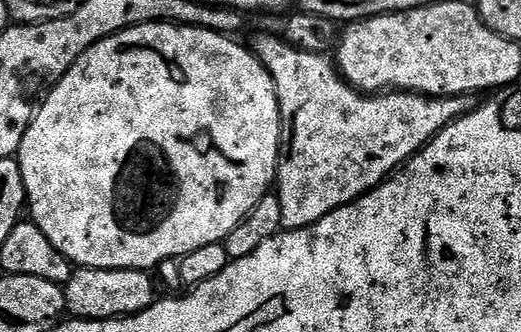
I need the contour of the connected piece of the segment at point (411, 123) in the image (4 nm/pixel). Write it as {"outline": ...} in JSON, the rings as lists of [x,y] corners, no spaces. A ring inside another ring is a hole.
{"outline":[[[260,36],[250,44],[256,57],[266,66],[270,78],[274,78],[274,90],[278,94],[278,106],[280,107],[280,139],[282,141],[282,155],[280,165],[276,168],[276,179],[274,181],[274,194],[280,200],[280,222],[285,229],[305,228],[316,224],[326,214],[330,214],[335,208],[341,208],[352,200],[364,196],[371,188],[377,188],[382,181],[387,180],[393,172],[408,163],[417,152],[422,151],[447,124],[452,123],[460,116],[466,116],[478,107],[478,100],[475,95],[466,96],[421,96],[418,92],[398,92],[389,90],[383,94],[365,94],[356,91],[343,76],[340,75],[335,63],[327,55],[319,56],[298,50],[287,40],[276,36]]]}

